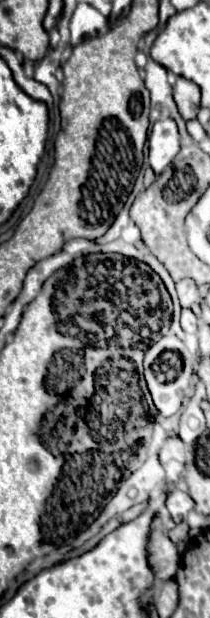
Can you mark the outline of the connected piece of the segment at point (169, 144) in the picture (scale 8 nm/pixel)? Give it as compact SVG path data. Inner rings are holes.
M167 117L159 119L151 127L151 137L149 137L149 165L153 167L155 175L159 177L163 169L175 159L179 153L179 129L177 123Z

